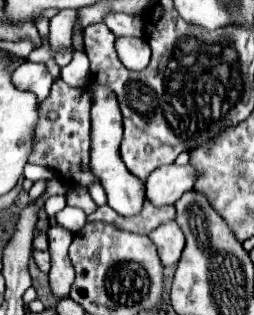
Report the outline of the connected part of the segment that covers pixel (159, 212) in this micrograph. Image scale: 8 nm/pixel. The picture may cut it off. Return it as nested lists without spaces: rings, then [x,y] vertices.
[[[142,206],[142,212],[132,216],[132,218],[120,218],[122,224],[114,224],[118,228],[136,232],[136,234],[148,234],[156,230],[160,224],[166,224],[168,220],[174,220],[174,206],[164,206],[164,208],[154,208],[154,206]]]

